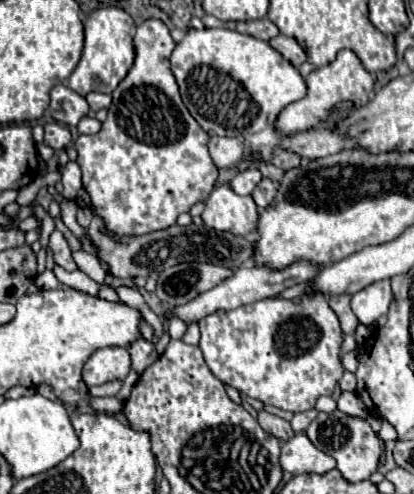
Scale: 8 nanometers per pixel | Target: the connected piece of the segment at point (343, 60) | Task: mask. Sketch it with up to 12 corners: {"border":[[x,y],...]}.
{"border":[[351,50],[305,78],[305,98],[275,120],[281,138],[313,128],[341,102],[367,104],[375,76]]}

